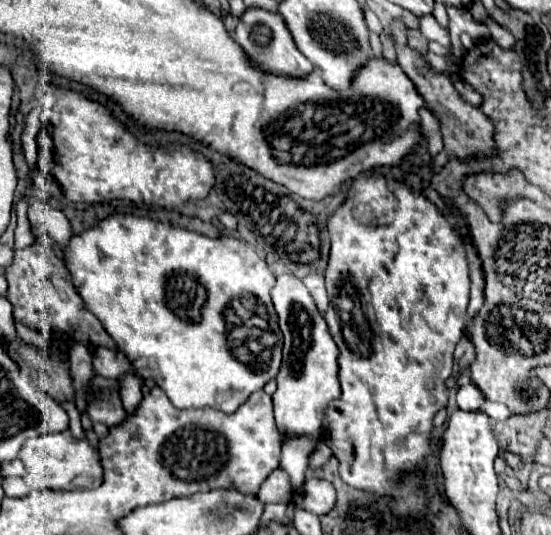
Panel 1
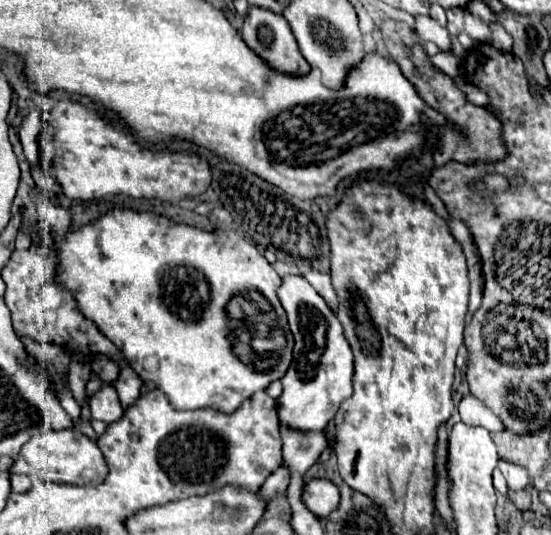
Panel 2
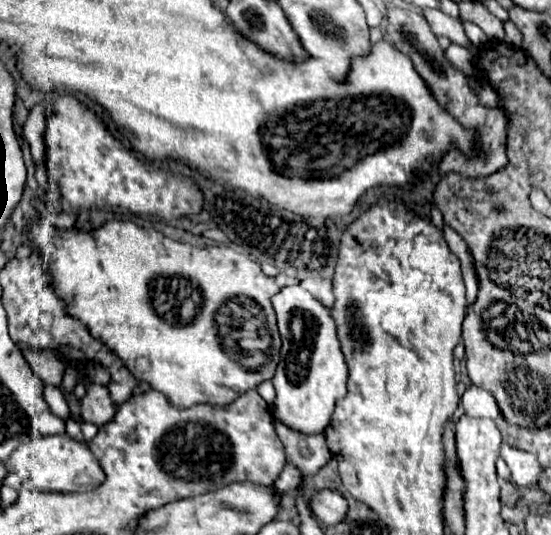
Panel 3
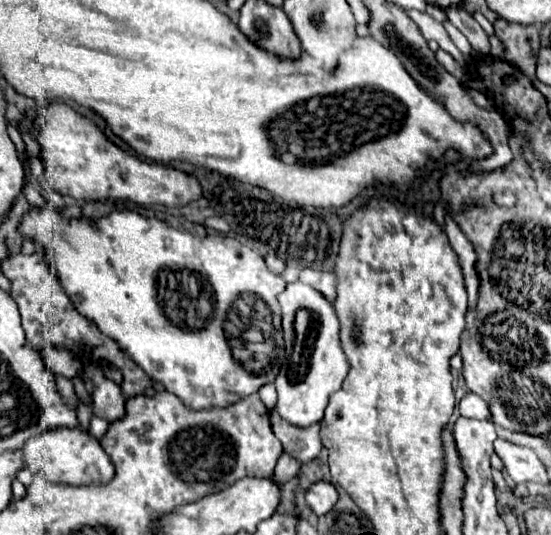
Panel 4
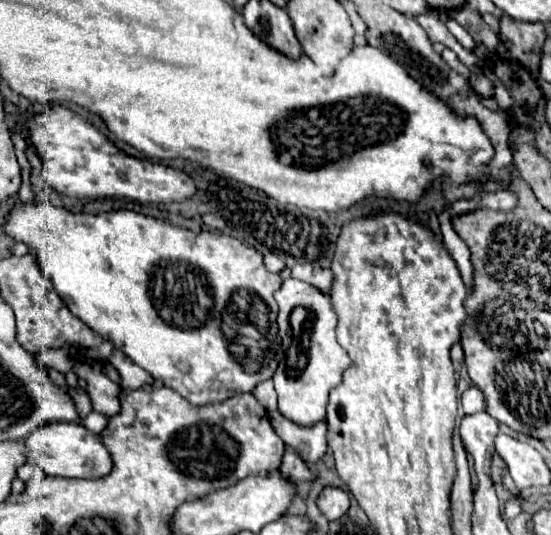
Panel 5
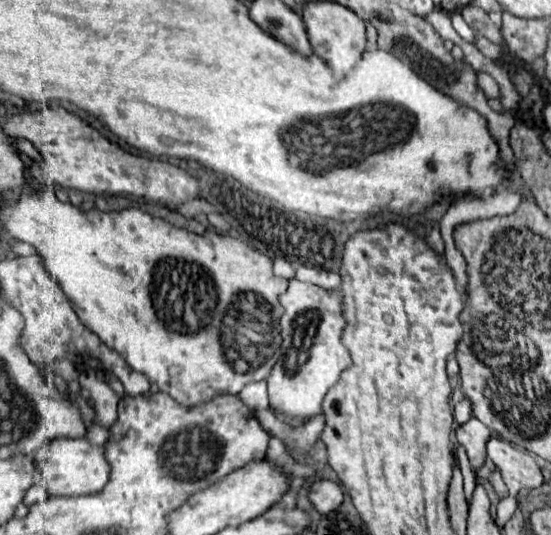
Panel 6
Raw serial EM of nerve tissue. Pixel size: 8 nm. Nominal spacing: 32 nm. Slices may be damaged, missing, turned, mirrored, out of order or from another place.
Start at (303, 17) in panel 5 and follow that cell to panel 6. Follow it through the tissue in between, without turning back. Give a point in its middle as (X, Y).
(335, 33)

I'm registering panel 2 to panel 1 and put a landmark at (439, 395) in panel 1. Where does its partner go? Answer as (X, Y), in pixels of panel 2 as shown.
(441, 403)

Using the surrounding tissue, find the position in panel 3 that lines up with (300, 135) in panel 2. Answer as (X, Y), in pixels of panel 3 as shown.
(309, 142)

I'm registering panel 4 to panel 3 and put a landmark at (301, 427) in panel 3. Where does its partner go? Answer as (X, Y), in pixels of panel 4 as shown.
(296, 423)

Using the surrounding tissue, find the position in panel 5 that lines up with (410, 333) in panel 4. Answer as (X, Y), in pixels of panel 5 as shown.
(407, 322)

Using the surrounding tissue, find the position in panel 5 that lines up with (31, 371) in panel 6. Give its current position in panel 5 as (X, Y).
(22, 362)

